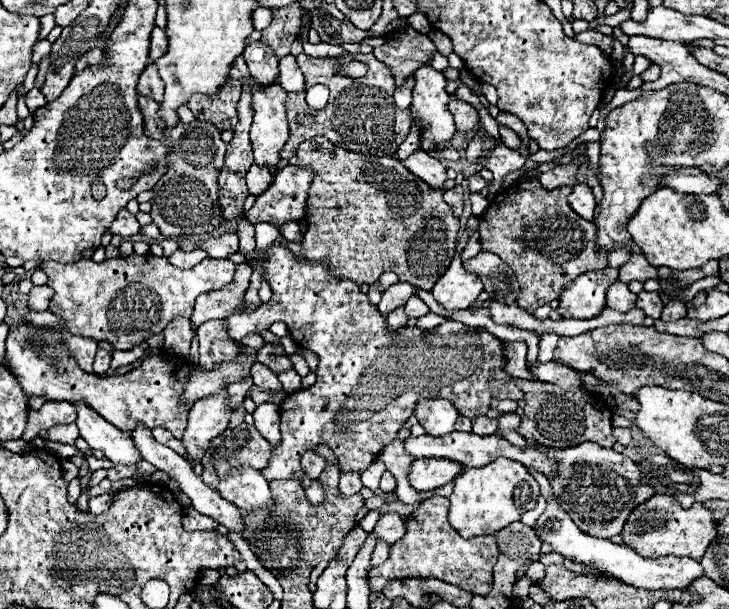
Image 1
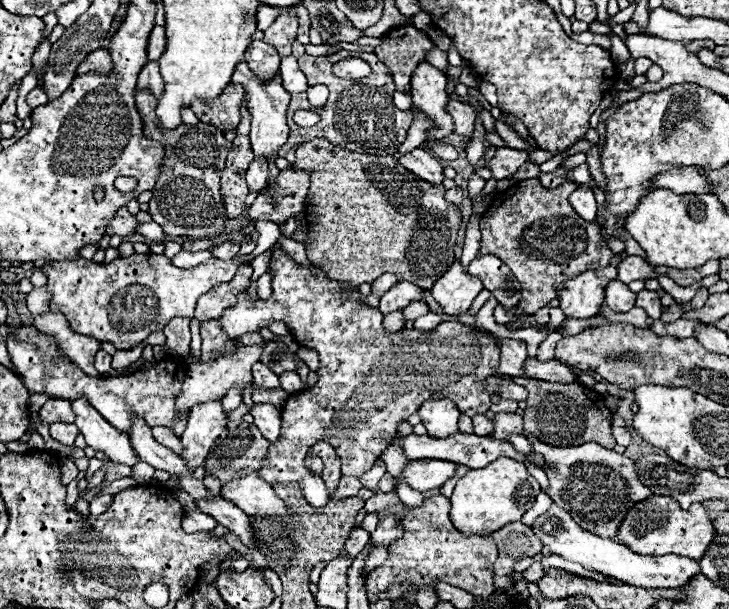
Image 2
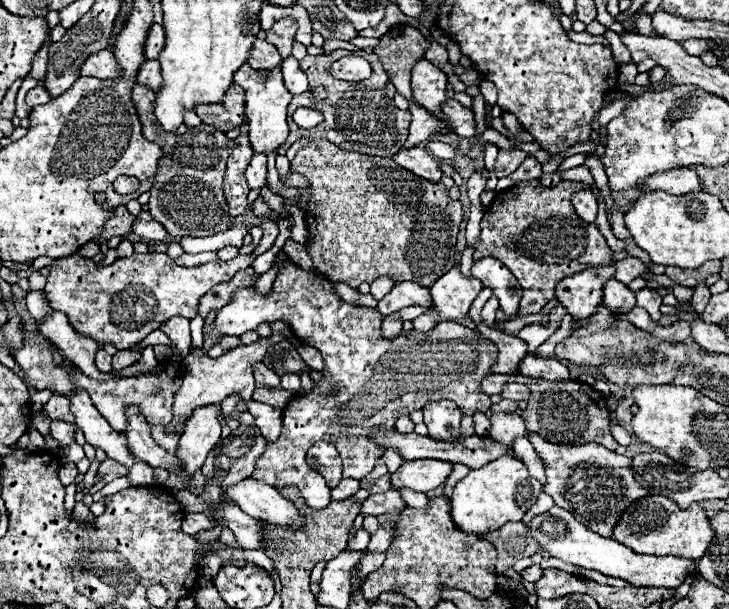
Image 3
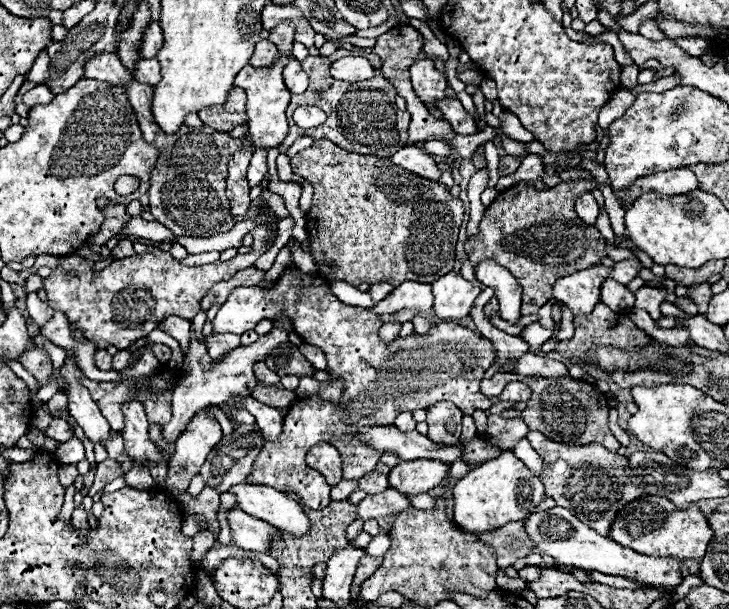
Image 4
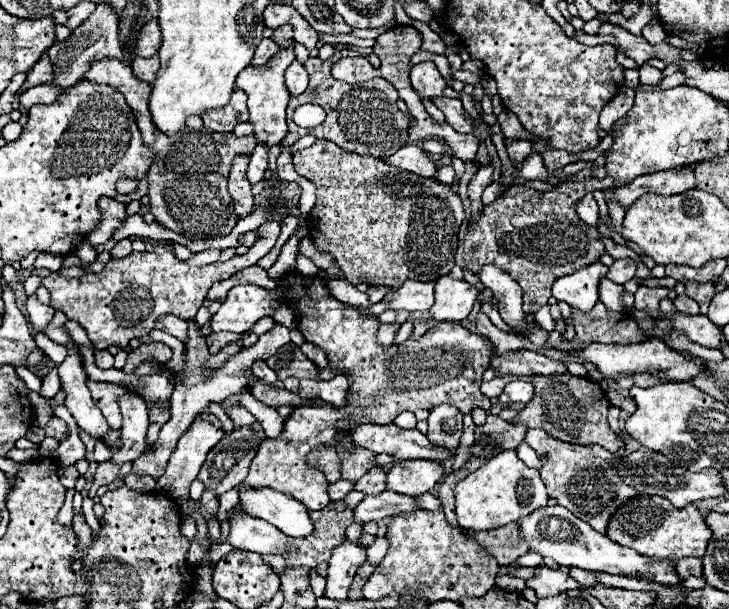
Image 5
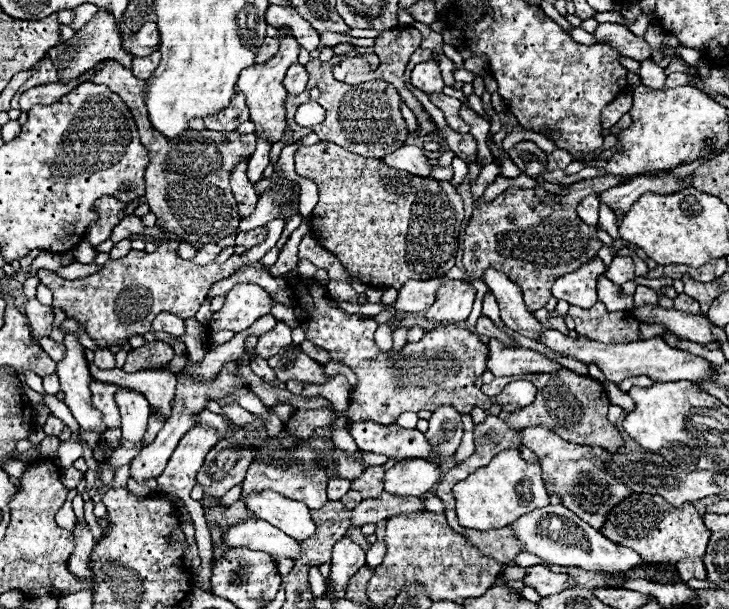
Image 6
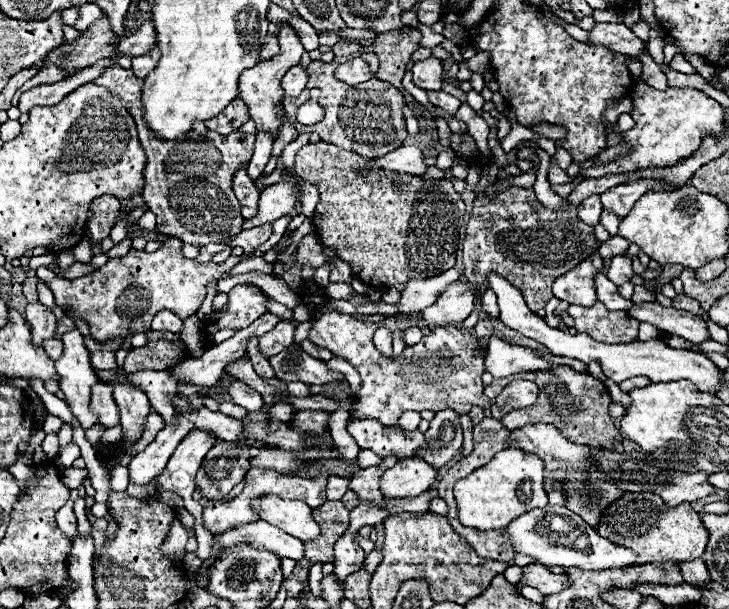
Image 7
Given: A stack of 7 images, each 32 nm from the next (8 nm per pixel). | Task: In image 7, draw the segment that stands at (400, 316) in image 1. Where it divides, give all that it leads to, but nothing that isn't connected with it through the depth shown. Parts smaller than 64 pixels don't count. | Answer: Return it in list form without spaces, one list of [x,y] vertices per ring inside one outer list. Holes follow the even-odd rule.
[[[380,326],[376,332],[374,332],[374,344],[376,348],[384,354],[384,356],[390,356],[392,354],[392,332],[384,326]]]

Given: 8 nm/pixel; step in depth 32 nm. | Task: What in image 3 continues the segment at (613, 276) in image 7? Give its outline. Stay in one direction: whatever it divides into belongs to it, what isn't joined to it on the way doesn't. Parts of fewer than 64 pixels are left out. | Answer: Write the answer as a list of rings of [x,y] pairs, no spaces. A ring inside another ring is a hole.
[[[628,256],[628,258],[620,260],[620,262],[616,262],[614,266],[616,266],[614,278],[618,282],[622,282],[622,284],[630,284],[632,280],[640,278],[648,270],[648,266],[640,258],[634,258],[634,256]]]

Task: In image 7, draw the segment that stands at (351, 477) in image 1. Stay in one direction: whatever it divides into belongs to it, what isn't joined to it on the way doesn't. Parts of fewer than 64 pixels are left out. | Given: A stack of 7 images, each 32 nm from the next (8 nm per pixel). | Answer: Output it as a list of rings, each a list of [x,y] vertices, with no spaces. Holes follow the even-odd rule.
[[[330,476],[326,492],[328,492],[328,500],[340,500],[348,492],[348,478]]]

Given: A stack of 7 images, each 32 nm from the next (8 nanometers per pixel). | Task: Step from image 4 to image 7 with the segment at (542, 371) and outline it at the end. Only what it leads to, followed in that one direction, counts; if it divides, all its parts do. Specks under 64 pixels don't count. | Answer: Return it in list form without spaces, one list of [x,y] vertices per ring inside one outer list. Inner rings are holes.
[[[492,336],[488,342],[486,352],[486,372],[494,378],[504,378],[520,372],[538,372],[538,370],[552,370],[556,364],[544,360],[530,348],[512,346],[502,342],[500,338]]]

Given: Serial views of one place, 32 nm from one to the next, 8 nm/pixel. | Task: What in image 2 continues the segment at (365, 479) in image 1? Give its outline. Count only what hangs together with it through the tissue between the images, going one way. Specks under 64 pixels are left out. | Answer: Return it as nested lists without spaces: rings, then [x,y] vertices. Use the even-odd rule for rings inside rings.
[[[378,459],[373,467],[362,475],[360,481],[362,485],[372,491],[376,491],[378,482],[386,473],[386,465],[381,459]]]

